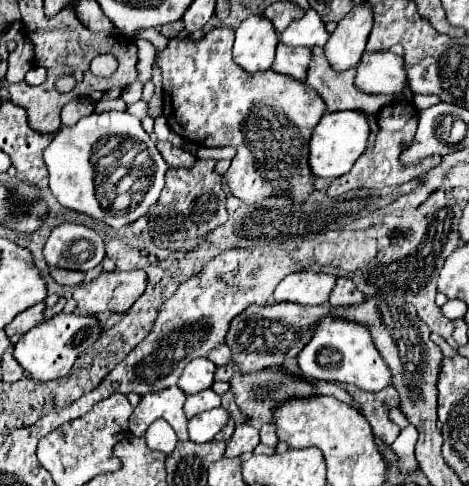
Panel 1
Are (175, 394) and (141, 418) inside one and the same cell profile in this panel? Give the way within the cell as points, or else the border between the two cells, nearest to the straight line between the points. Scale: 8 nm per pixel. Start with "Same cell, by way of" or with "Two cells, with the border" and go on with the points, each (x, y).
Same cell, by way of (161, 405)

